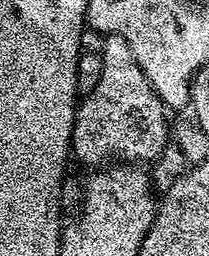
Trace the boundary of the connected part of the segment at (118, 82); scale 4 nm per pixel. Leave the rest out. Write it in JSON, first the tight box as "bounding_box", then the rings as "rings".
{"bounding_box":[71,34,170,168],"rings":[[[117,34],[103,35],[102,44],[98,49],[102,56],[102,76],[98,80],[94,92],[83,95],[76,107],[76,119],[72,125],[71,157],[76,158],[88,168],[100,168],[108,163],[116,164],[151,164],[156,157],[170,144],[169,111],[162,104],[162,100],[154,92],[150,80],[146,80],[146,72],[138,68],[138,60],[134,60],[134,52]]]}

